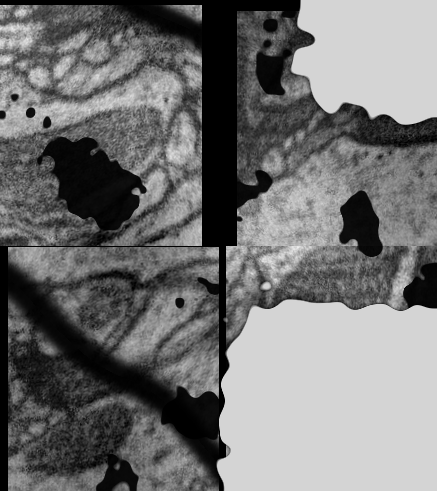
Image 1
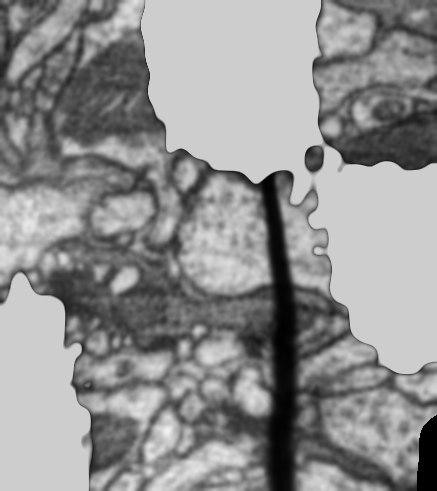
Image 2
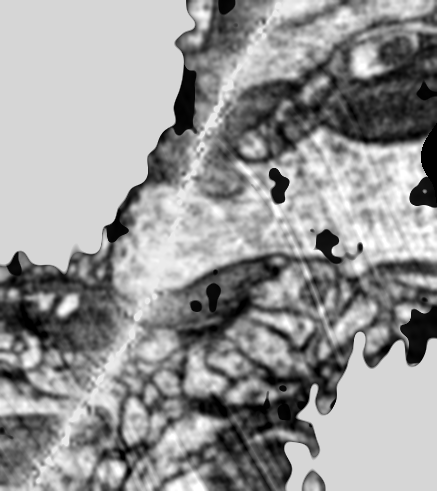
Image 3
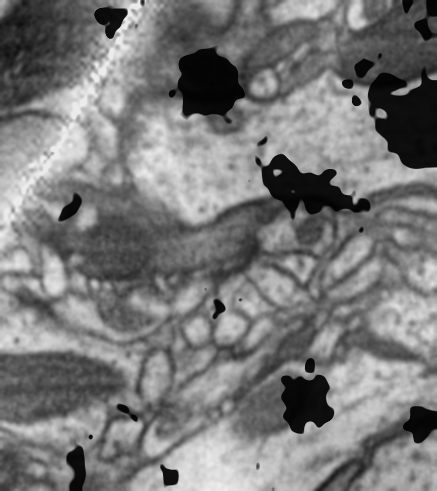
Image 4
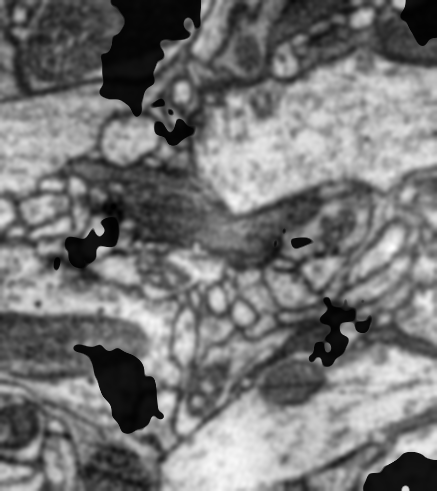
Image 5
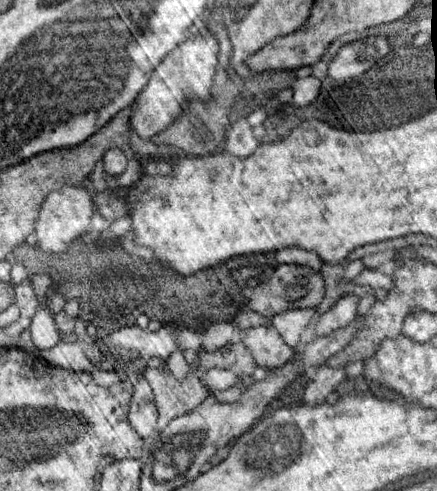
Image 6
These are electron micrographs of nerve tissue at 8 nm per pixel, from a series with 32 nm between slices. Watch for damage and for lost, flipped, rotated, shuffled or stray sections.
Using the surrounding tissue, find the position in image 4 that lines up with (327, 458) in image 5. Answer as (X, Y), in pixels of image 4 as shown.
(309, 486)

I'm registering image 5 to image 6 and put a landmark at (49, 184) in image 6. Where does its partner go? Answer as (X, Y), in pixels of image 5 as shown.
(114, 109)

